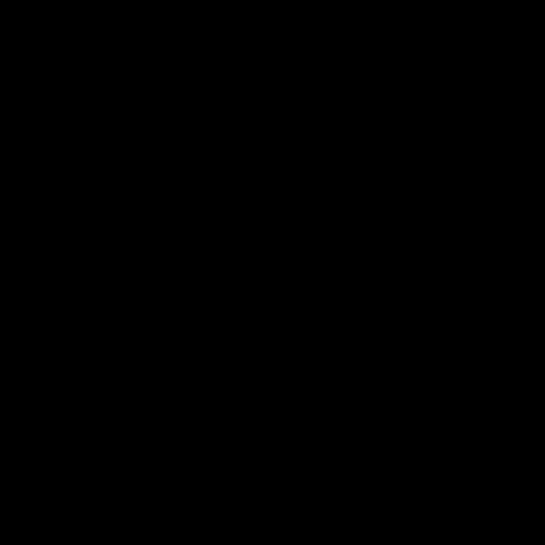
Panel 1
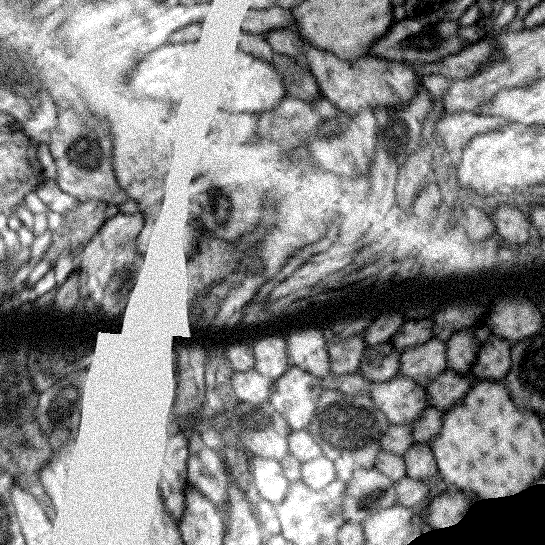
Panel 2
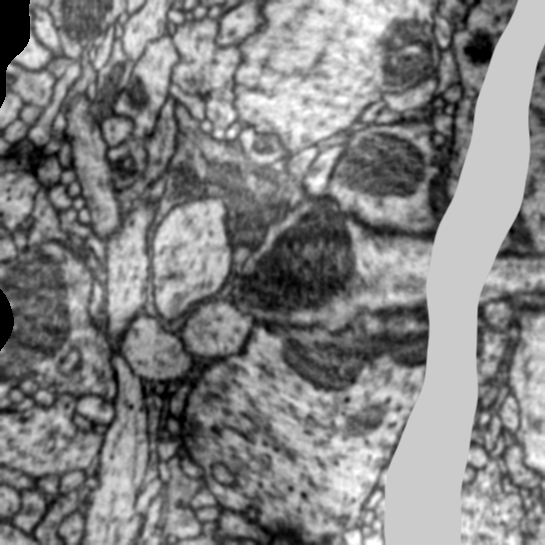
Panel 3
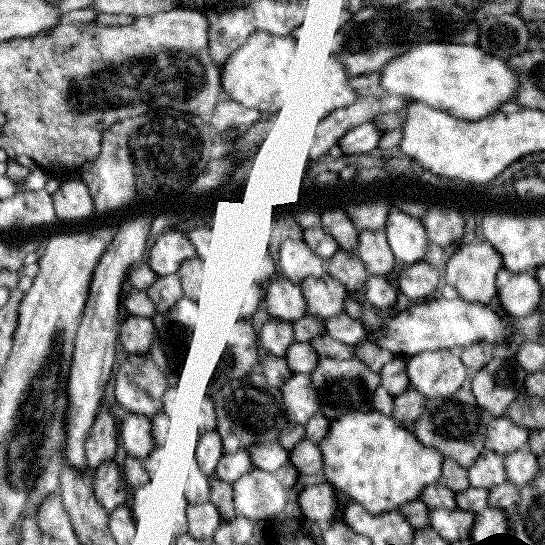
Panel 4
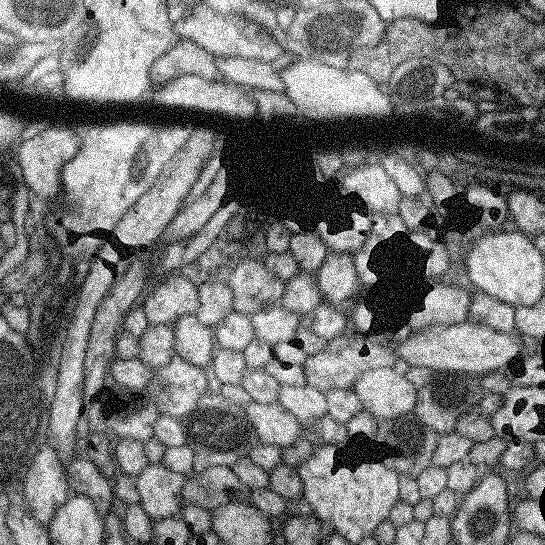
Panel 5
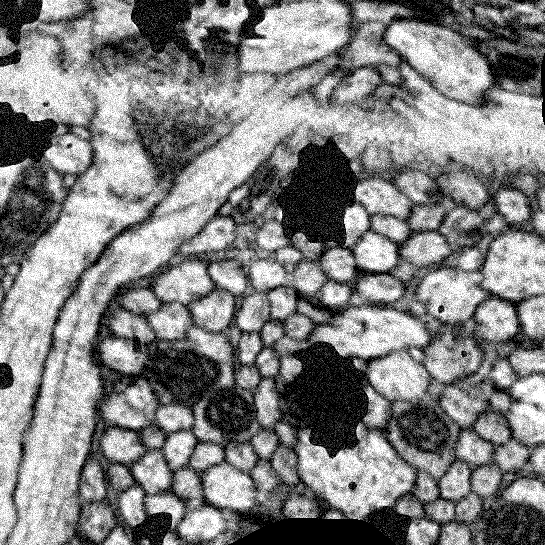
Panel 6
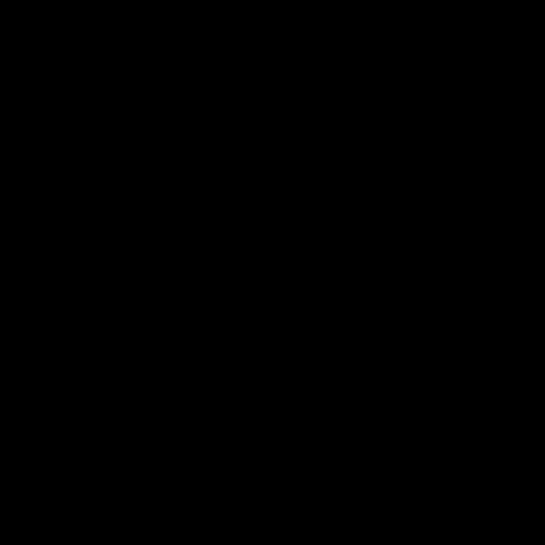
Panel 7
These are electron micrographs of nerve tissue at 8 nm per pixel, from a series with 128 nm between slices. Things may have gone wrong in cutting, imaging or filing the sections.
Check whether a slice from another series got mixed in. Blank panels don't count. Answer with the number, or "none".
3

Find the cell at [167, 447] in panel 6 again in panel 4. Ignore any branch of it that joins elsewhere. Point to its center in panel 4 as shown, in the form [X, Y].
[209, 453]

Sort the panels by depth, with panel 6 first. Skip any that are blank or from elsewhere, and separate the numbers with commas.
6, 4, 5, 2

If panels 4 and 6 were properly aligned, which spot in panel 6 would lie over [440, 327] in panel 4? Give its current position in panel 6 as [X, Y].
[407, 339]

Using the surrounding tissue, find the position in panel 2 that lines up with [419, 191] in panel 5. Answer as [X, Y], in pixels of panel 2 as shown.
[482, 226]

